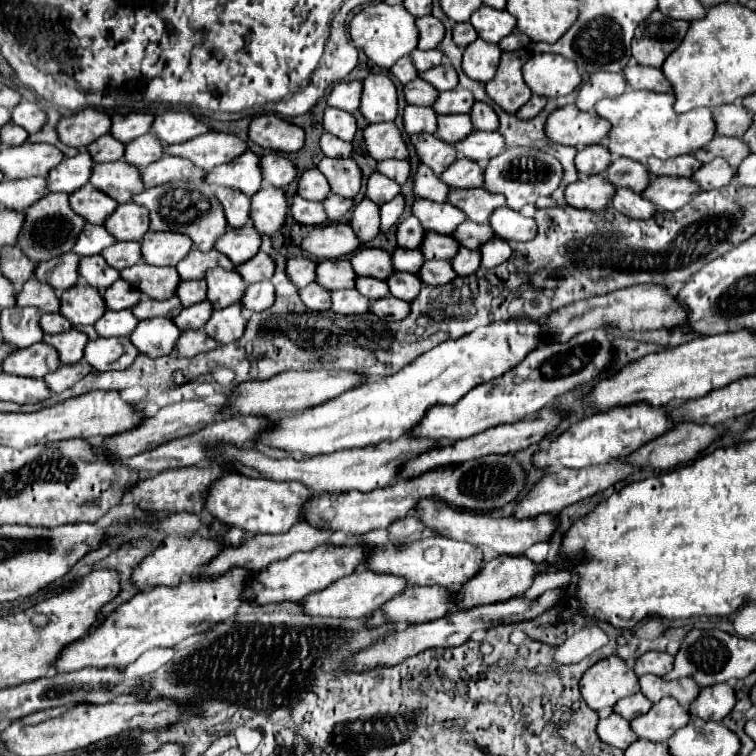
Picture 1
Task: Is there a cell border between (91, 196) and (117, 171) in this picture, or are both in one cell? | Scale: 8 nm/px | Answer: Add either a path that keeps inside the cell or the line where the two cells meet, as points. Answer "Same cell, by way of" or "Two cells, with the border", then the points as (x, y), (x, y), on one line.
Two cells, with the border (90, 182), (97, 189), (115, 199), (118, 204)

